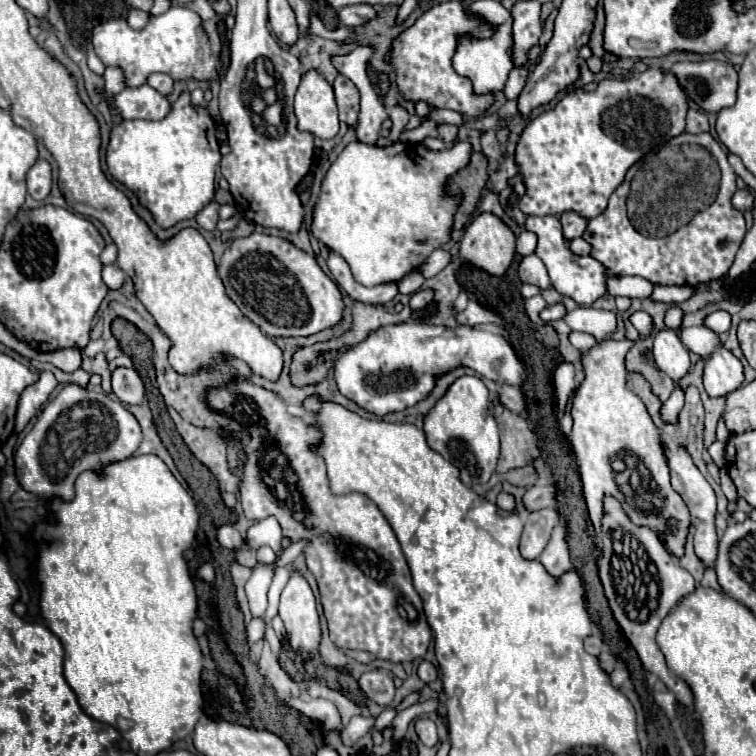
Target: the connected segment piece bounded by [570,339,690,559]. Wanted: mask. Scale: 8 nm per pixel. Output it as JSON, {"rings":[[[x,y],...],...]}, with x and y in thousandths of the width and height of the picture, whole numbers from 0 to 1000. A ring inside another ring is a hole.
{"rings":[[[802,448],[772,467],[775,501],[762,515],[762,528],[757,536],[759,565],[754,573],[754,586],[767,618],[772,657],[786,700],[796,705],[796,660],[799,655],[807,655],[823,665],[831,681],[836,681],[836,692],[857,694],[873,710],[884,708],[884,731],[894,739],[902,739],[913,697],[913,676],[902,655],[886,642],[886,618],[876,573],[862,560],[847,525],[828,515],[825,470],[836,456],[833,448]],[[828,594],[833,594],[833,599]],[[844,681],[849,681],[847,689],[841,687]],[[881,687],[892,687],[894,697],[886,700]]]}

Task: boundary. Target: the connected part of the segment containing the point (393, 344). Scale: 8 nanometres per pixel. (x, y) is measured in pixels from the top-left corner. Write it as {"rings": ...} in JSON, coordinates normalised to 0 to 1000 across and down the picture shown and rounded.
{"rings":[[[556,425],[511,430],[489,440],[479,454],[437,472],[442,472],[442,501],[450,520],[495,549],[511,549],[550,536],[569,520],[577,496],[608,483],[656,507],[664,504],[685,512],[696,504],[696,480],[675,448],[624,433],[593,435]]]}

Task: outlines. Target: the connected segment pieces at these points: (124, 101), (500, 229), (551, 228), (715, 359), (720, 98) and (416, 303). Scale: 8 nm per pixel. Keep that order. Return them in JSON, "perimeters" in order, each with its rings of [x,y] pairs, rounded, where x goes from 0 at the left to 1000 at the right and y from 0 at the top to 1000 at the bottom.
{"perimeters":[[[[198,112],[167,115],[153,126],[151,136],[164,157],[217,157],[225,147],[222,131]]],[[[635,282],[616,303],[608,340],[648,364],[664,364],[683,335],[680,306],[653,282]]],[[[701,284],[696,287],[696,298],[698,306],[706,306],[712,311],[712,327],[709,327],[709,337],[720,345],[728,372],[735,380],[738,388],[757,393],[765,403],[770,406],[780,406],[791,393],[799,390],[802,385],[802,372],[804,372],[804,361],[802,353],[788,345],[783,337],[762,337],[754,332],[751,327],[751,316],[743,308],[743,295],[738,292],[735,284],[720,284],[720,287],[709,287]]],[[[937,433],[902,435],[902,454],[931,475],[931,515],[939,525],[955,525],[984,504],[981,480],[952,454],[950,440]]],[[[937,78],[937,81],[923,81],[923,83],[892,83],[881,97],[889,97],[902,120],[907,123],[910,131],[915,131],[926,144],[937,149],[950,149],[952,144],[968,142],[974,136],[974,115],[976,115],[976,97],[966,83]]],[[[556,382],[556,385],[550,385],[550,388],[542,390],[542,406],[548,411],[561,409],[566,401],[571,401],[571,393],[574,393],[574,385],[571,382]]]]}

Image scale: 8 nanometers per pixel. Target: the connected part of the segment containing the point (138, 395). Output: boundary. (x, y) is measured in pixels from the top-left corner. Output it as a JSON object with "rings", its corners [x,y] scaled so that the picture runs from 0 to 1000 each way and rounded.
{"rings":[[[153,485],[148,491],[148,517],[167,536],[190,533],[190,509],[180,488]]]}

